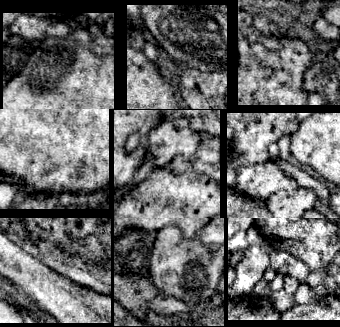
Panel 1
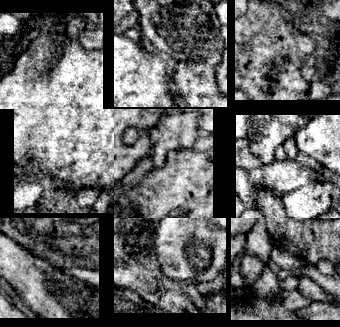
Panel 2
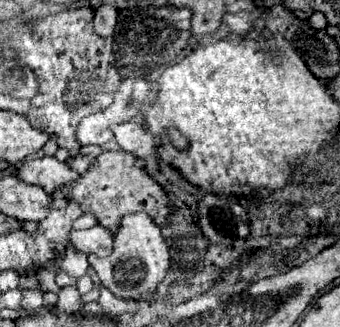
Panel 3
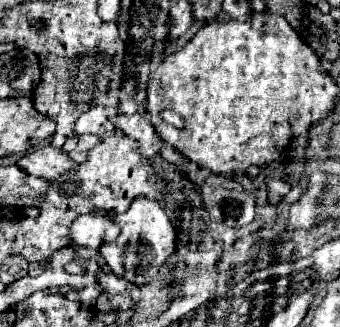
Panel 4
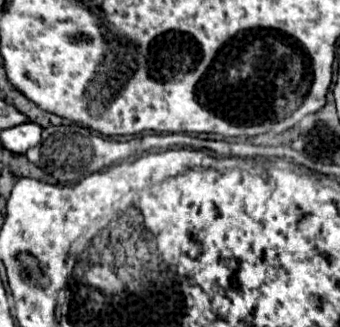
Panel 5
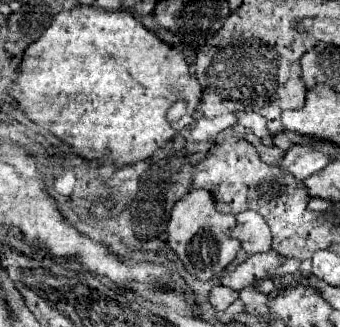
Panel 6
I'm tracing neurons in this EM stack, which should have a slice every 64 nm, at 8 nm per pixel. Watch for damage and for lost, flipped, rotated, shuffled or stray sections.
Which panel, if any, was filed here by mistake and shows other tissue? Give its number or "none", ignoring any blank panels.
5

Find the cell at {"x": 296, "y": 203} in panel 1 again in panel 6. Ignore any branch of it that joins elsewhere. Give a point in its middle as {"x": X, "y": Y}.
{"x": 338, "y": 182}

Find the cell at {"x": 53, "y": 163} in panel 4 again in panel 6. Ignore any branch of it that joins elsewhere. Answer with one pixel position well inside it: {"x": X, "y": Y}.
{"x": 302, "y": 161}

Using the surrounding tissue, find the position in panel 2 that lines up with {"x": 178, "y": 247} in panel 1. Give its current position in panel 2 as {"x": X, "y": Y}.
{"x": 181, "y": 234}

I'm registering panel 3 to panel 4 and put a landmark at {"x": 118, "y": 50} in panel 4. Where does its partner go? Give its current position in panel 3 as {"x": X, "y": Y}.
{"x": 112, "y": 60}

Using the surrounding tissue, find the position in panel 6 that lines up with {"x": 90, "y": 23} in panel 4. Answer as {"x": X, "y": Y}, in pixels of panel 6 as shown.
{"x": 249, "y": 23}

